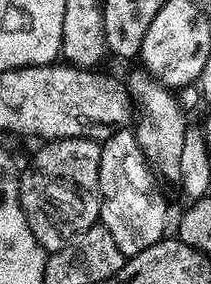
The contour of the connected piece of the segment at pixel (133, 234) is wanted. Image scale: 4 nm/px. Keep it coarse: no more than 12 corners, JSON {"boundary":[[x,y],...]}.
{"boundary":[[133,131],[101,141],[98,214],[129,258],[167,235]]}

